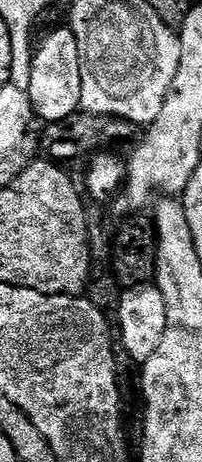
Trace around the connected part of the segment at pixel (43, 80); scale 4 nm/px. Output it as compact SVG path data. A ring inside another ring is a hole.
M69 27L55 29L43 41L43 46L34 50L32 78L27 91L36 118L43 123L64 121L81 109L81 63L77 39Z

